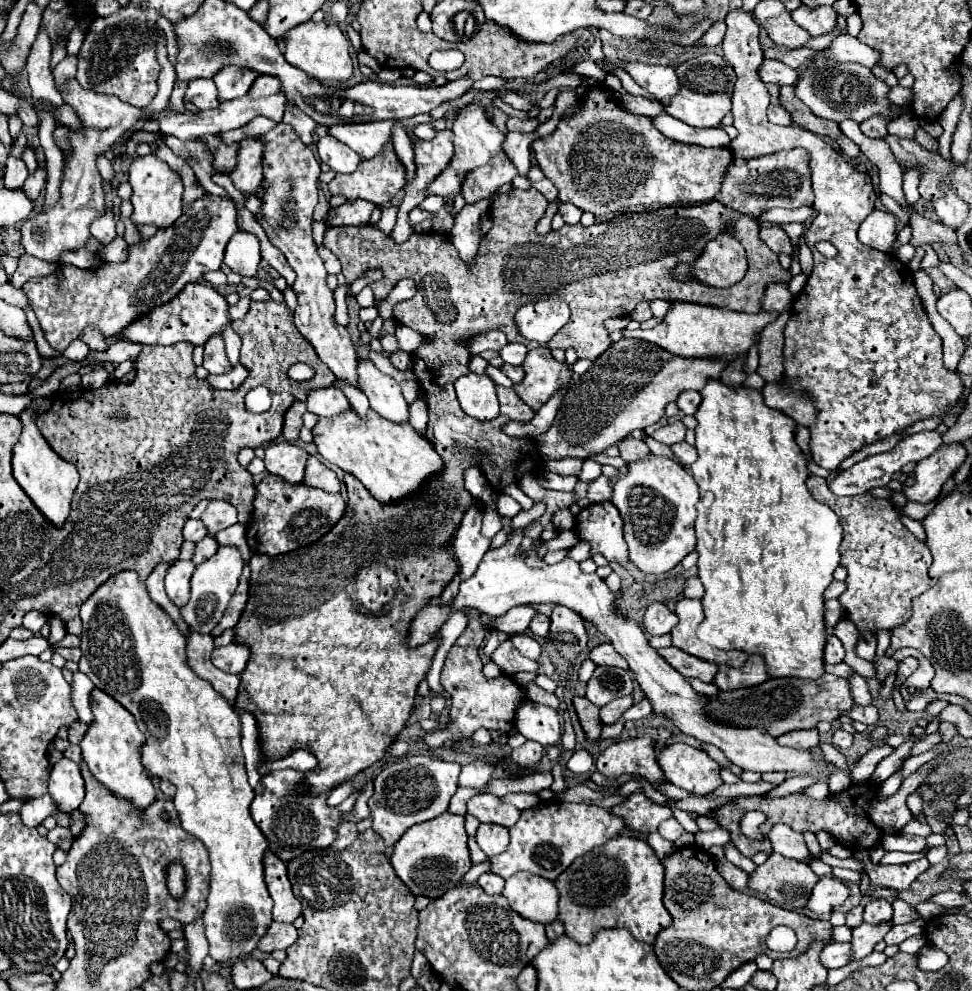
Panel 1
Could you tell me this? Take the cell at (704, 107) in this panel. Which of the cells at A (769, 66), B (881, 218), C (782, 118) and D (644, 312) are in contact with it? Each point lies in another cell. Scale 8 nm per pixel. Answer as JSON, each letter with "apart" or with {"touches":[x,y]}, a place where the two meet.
{"A":"apart","B":"apart","C":"apart","D":"apart"}

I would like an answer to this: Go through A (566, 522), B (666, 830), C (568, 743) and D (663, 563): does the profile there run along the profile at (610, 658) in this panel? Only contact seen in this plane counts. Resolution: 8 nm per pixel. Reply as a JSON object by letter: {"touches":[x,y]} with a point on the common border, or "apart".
{"A":"apart","B":"apart","C":"apart","D":"apart"}

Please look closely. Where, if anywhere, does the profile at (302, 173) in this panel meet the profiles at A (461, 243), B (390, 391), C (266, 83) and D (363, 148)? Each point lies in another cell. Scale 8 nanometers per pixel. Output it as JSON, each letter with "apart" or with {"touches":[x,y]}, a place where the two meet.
{"A":"apart","B":{"touches":[357,372]},"C":"apart","D":"apart"}

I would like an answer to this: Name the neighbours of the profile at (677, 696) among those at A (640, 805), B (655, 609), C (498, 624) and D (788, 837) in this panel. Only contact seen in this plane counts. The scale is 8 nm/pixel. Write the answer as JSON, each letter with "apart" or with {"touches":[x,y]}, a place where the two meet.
{"A":"apart","B":{"touches":[644,630]},"C":{"touches":[509,610]},"D":"apart"}

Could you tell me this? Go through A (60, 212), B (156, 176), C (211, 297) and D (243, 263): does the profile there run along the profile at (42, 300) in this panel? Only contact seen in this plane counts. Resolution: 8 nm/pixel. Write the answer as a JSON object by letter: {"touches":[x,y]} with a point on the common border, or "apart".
{"A":{"touches":[61,273]},"B":{"touches":[174,221]},"C":{"touches":[157,307]},"D":{"touches":[226,244]}}

